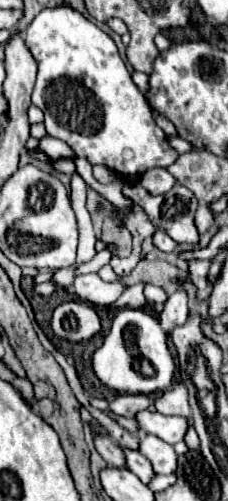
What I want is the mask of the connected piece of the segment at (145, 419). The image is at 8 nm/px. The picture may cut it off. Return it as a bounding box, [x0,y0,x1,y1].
[137,411,189,445]

